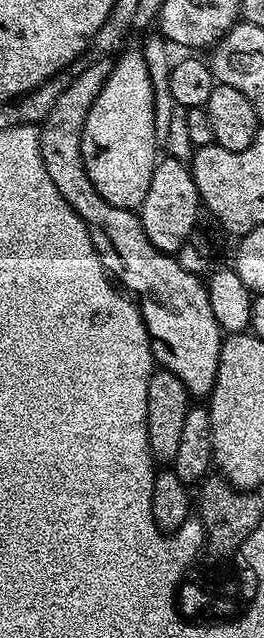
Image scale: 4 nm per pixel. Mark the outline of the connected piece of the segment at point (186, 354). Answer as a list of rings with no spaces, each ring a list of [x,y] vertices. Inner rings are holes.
[[[107,58],[91,63],[95,64],[68,79],[65,90],[61,90],[61,98],[57,98],[49,116],[38,125],[41,162],[45,162],[45,171],[49,178],[53,178],[53,186],[57,186],[61,198],[65,198],[65,202],[69,202],[85,222],[104,268],[118,281],[122,291],[137,301],[139,313],[151,336],[151,354],[156,365],[176,376],[192,397],[210,397],[225,336],[209,306],[206,283],[189,274],[189,270],[181,270],[181,262],[177,262],[172,253],[157,250],[157,246],[149,242],[138,215],[132,209],[113,206],[97,194],[79,155],[83,123],[97,94],[103,89],[103,83],[109,78],[112,66],[112,61]]]

